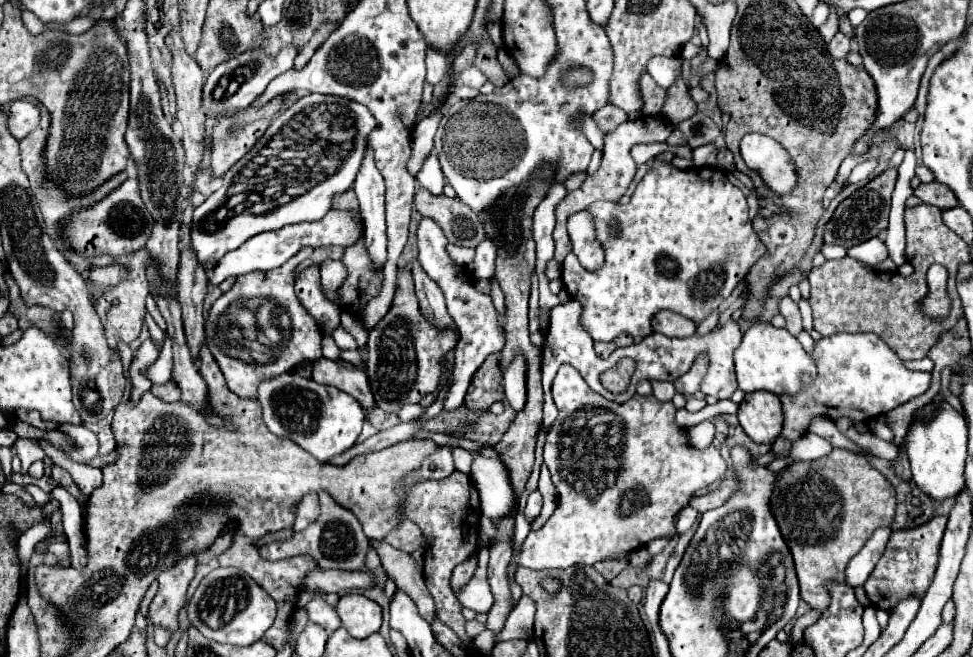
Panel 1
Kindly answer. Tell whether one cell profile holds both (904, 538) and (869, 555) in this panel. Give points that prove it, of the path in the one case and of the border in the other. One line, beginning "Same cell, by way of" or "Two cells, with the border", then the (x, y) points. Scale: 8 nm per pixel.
Two cells, with the border (864, 586), (877, 566), (881, 555), (885, 552), (887, 543), (892, 535), (892, 530)

